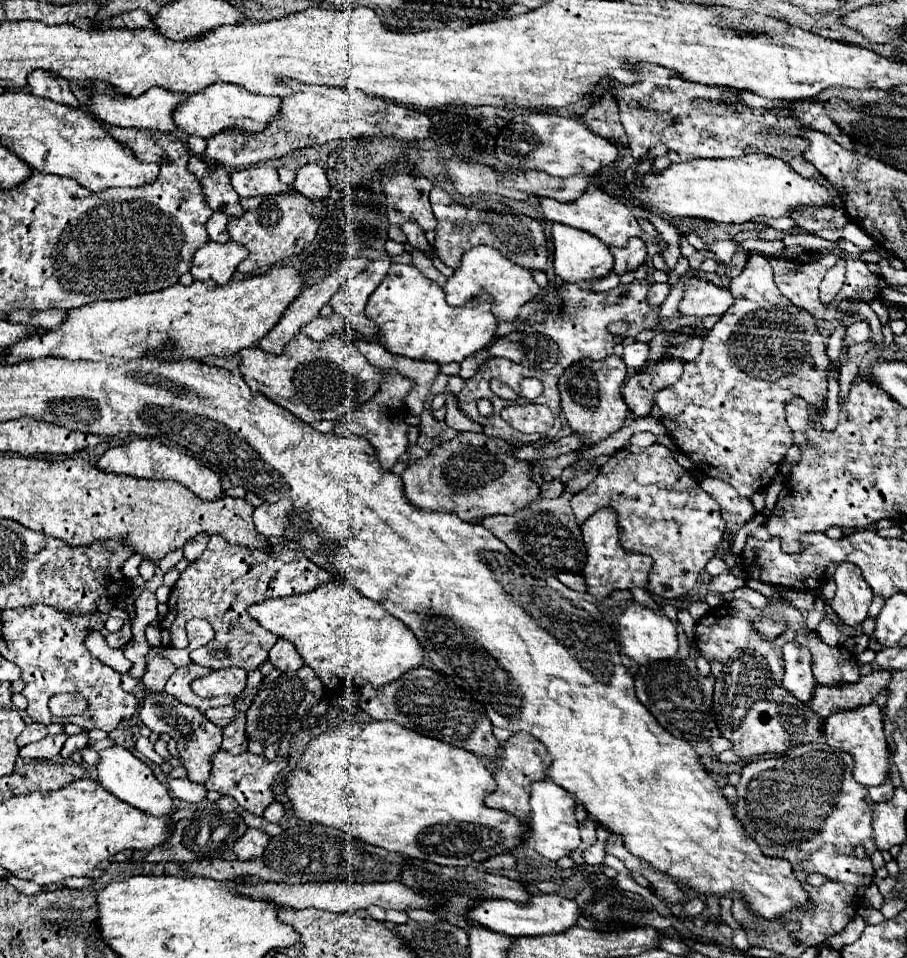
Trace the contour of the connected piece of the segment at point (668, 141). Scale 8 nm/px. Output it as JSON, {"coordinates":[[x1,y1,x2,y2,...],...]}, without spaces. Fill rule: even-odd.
{"coordinates":[[644,64,638,68,638,74,640,74,640,82,634,84,634,86,622,86,618,82,612,80,612,88,616,90,618,94,618,100,622,104,628,104,628,106,638,106,642,112,646,114,634,114,636,123,624,124,624,130,630,138,630,150,636,158,644,158,648,148,656,142,662,142,666,144,670,150,678,152,682,162,690,162,694,158,726,158,726,156,744,156,744,154,752,154,752,152,762,152,762,154,770,154,770,156,776,156,780,160,784,160,786,164,790,164,800,176,804,178,814,178,814,180,820,180,820,184,824,184,824,178,820,176,820,172,802,158,804,154,804,148,808,146,804,136,800,134,804,128,808,130,818,130,818,132,824,132,828,134,834,142,838,142,840,146,844,146,846,150,856,150,854,142,850,140,848,134,844,134,838,124,826,114,824,106,820,102,814,102,814,100,796,100,792,102,792,108,780,108,780,112,776,110,766,110,766,108,748,108,746,104,742,104,742,100,738,100,738,92,730,90,730,88,718,88,718,86,706,86,706,84,698,84,698,82,690,82,690,80,684,80,680,74,668,70,668,68,660,68,656,64],[762,130,768,130,772,132,772,140,760,136]]}

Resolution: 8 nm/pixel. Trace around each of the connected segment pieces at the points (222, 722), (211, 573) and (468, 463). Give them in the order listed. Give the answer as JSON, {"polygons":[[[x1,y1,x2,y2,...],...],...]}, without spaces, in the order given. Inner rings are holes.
{"polygons":[[[220,706,220,708,210,708,204,712,204,716,214,722,216,726,224,728,234,716,236,716,236,708,234,706]],[[212,536,204,554,196,562,188,564,188,568,180,574,176,586,172,588,168,600,168,614,160,622,162,646,186,648,186,622,192,618,204,618,212,624,216,636,206,646,190,652,192,662,210,666,214,670,228,666,244,668,246,672,256,670,268,658,268,652,276,644,278,636,260,628,260,624,248,616,246,608,268,598,304,594,330,580,332,576,326,570,318,568,302,552,286,544,276,544,272,552,260,552,246,546,228,544,220,536],[218,650,226,652,228,658,216,658,214,652]],[[460,432,454,440,436,446,426,458,414,460,404,470,404,496,420,510,458,514,470,524,482,516,514,514,534,498,540,498,540,486,530,480,530,462,514,460,510,452,512,448,500,438]]]}

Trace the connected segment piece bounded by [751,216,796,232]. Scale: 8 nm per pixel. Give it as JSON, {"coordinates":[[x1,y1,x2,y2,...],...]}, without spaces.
{"coordinates":[[754,218,751,222,762,223,767,226,772,226,772,228,776,228,776,230,782,230,782,232,788,232,788,230,794,230,796,228,796,224,792,222,792,218]]}

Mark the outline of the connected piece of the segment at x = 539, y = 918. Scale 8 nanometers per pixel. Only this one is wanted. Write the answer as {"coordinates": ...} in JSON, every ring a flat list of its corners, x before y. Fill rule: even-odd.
{"coordinates":[[538,894,526,904,516,904,510,900,486,900,486,904,476,904,476,908,468,912,468,918,470,924,478,924,508,936,542,936,564,932,574,926,578,920,578,906,574,900,562,898,558,894]]}

